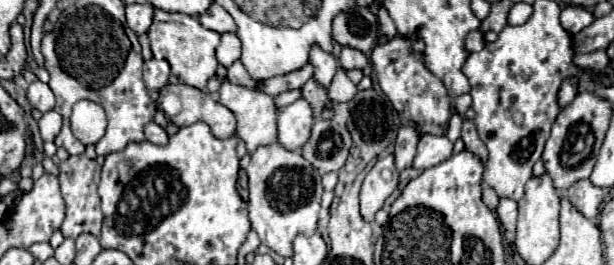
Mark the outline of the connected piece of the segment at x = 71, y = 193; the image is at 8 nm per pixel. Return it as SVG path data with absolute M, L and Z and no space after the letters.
M69 156L69 160L59 164L59 182L61 182L61 194L65 198L67 206L67 216L61 226L61 232L65 238L77 238L83 232L89 232L93 236L99 236L103 214L99 206L99 194L97 194L97 184L99 184L99 174L101 166L95 160L89 160L87 156Z

